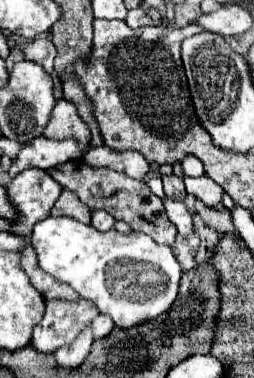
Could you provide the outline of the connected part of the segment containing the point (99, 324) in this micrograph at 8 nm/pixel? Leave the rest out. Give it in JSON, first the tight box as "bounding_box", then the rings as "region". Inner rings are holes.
{"bounding_box":[92,315,114,341],"region":[[[98,315],[98,317],[92,321],[92,335],[94,335],[94,341],[104,339],[112,329],[114,329],[112,319],[110,319],[108,315]]]}

